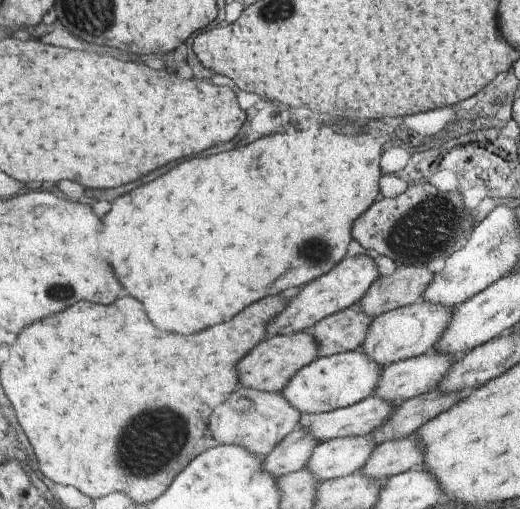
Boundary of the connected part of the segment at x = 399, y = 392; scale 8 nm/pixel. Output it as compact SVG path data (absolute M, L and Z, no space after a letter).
M433 350L425 354L420 354L420 356L394 362L394 364L383 368L373 394L380 396L386 402L392 402L395 406L404 403L406 400L411 400L413 397L422 396L422 394L436 389L440 382L444 380L444 376L450 374L450 370L452 370L457 358L458 356Z

